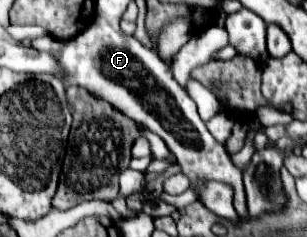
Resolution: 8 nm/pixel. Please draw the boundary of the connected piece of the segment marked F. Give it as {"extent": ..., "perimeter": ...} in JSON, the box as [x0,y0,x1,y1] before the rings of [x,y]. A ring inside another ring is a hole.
{"extent":[55,19,249,219],"perimeter":[[[97,19],[97,23],[65,41],[65,49],[55,55],[69,73],[67,83],[85,87],[89,93],[99,95],[127,117],[157,133],[167,143],[189,181],[221,181],[231,185],[235,211],[239,217],[249,219],[239,167],[235,167],[227,149],[207,131],[193,99],[171,77],[171,69],[161,63],[155,51],[143,47],[135,37],[125,35],[119,29],[119,21],[121,19]]]}

